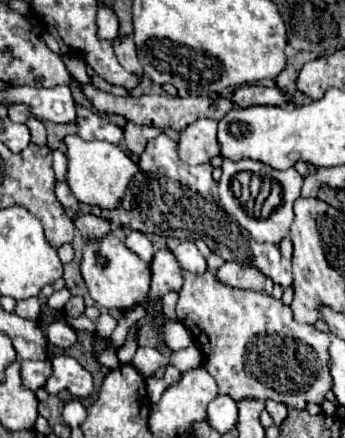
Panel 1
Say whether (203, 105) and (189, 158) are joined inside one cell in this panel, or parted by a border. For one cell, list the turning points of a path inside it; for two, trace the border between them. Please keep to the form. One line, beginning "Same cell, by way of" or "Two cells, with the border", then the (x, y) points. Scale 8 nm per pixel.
Two cells, with the border (178, 132), (183, 130), (183, 127), (200, 118), (211, 118), (217, 121)

